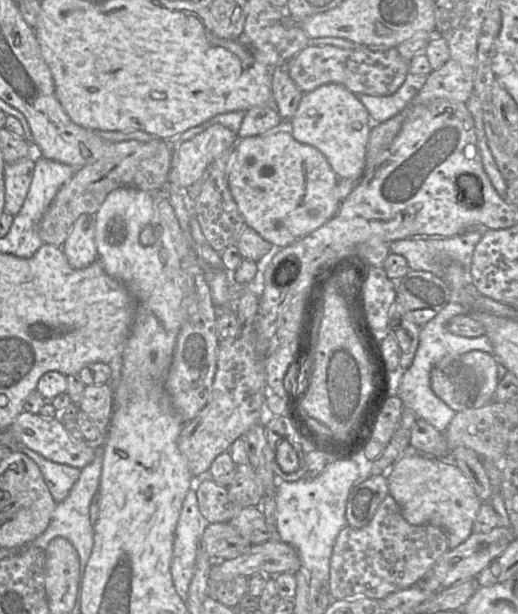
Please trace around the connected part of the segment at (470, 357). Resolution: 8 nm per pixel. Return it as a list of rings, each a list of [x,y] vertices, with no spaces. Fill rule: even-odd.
[[[472,350],[460,355],[460,362],[474,375],[477,382],[477,394],[471,404],[480,408],[492,401],[497,383],[497,362],[492,354]]]

